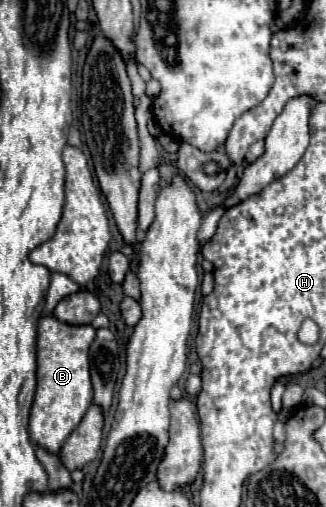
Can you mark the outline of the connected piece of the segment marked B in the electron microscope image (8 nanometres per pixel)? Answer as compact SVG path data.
M51 316L39 318L37 336L37 390L29 416L29 438L35 446L59 452L67 436L77 428L93 402L93 386L89 376L89 346L95 328L89 324L73 326Z

